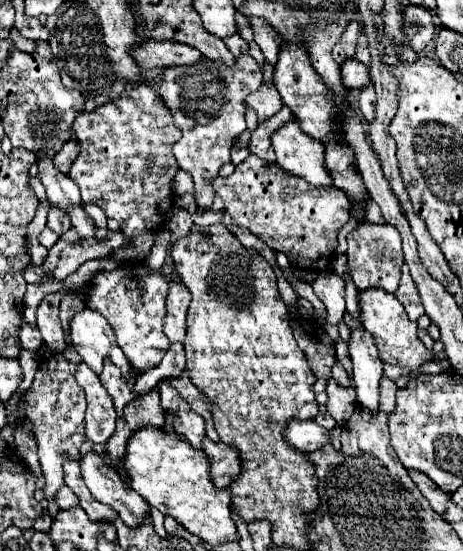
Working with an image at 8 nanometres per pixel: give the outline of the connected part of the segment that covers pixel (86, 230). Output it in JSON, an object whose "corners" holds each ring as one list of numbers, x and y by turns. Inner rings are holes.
{"corners":[[73,205,69,207,69,215,71,215,71,223,77,229,77,233,81,237,93,237,95,235,95,227,93,227,93,219,85,213,85,209,81,205]]}

